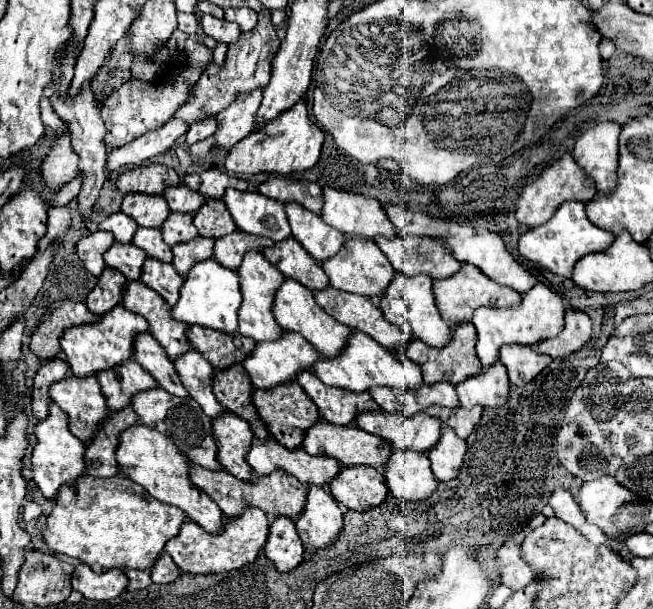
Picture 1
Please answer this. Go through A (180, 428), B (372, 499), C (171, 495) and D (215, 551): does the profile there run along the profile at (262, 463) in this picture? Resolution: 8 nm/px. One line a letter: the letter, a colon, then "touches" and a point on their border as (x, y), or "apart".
A: apart
B: touches (333, 478)
C: apart
D: apart

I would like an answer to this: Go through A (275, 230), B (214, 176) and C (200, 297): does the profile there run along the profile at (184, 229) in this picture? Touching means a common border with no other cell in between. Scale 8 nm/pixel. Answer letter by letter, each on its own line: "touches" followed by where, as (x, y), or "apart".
A: apart
B: apart
C: apart

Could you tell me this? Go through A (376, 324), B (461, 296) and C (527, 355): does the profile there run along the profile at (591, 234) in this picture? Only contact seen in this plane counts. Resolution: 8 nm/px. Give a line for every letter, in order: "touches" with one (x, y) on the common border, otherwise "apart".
A: apart
B: apart
C: apart

